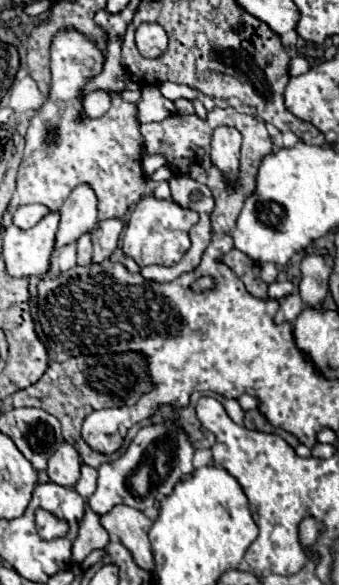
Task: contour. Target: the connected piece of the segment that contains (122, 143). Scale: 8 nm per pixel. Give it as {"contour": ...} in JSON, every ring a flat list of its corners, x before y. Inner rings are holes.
{"contour":[[62,28,52,40,52,82,48,98,30,120,26,132,24,158,18,170,18,204,44,204,60,210,74,186,86,182,98,196,100,220,124,218,146,190,142,170,144,138,140,132,138,106,126,102,118,92,110,92,112,106,100,118,82,116,82,88,104,68,104,52,74,28]]}

